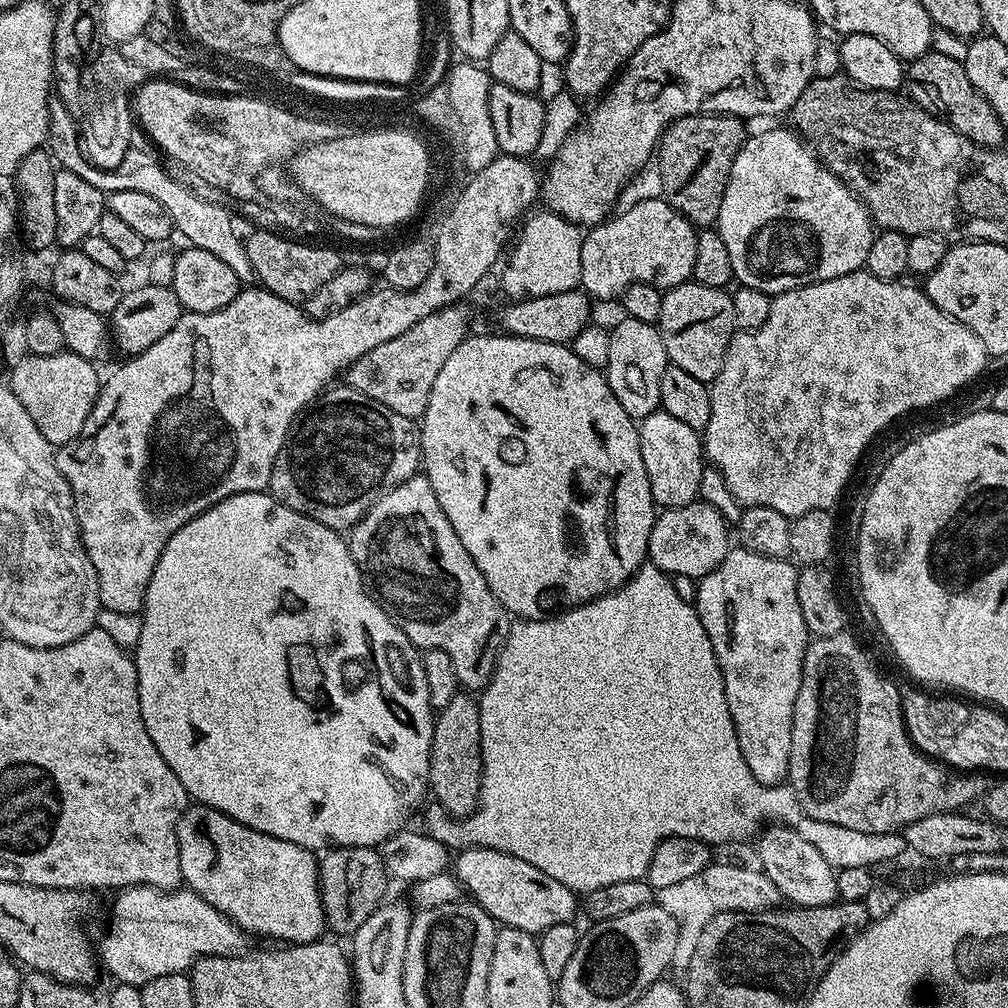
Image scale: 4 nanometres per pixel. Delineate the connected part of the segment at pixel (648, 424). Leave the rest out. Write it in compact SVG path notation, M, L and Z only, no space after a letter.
M662 410L643 417L638 427L642 462L646 466L646 478L650 482L652 501L661 509L691 504L699 497L698 481L706 467L701 433L695 432L693 428L686 426L686 422L681 422Z

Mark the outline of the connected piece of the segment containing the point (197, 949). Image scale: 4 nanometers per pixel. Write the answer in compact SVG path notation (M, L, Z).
M144 884L136 888L125 888L115 893L116 901L112 904L112 917L108 920L108 929L100 940L98 960L113 976L113 981L121 984L143 986L162 974L175 972L187 973L197 960L204 956L239 956L245 951L249 937L237 924L223 916L210 902L191 890L160 892L156 888L147 888Z

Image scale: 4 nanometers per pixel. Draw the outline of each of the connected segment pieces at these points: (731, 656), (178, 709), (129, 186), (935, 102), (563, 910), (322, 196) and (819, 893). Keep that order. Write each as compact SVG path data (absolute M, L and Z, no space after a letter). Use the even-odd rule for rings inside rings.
M736 546L726 554L726 558L722 558L717 568L700 577L695 585L694 607L722 670L726 702L730 706L730 718L734 718L742 758L746 758L750 774L754 774L765 788L783 785L788 779L794 702L798 698L804 655L810 643L810 633L802 618L802 606L798 606L797 571L797 565L791 559L763 556Z
M267 491L240 492L236 496L226 498L214 506L210 506L202 514L198 514L198 518L186 522L186 526L179 528L170 538L170 542L166 542L166 546L158 558L158 566L154 566L150 586L146 590L140 621L142 622L142 638L138 638L138 646L134 649L134 659L138 674L138 698L142 710L142 722L146 726L146 734L150 734L150 742L154 742L154 746L158 746L158 754L162 754L162 758L166 758L166 766L170 766L170 770L174 770L178 782L182 782L182 786L193 801L218 810L262 834L270 834L279 840L294 842L309 850L317 850L316 848L324 850L329 846L333 848L376 848L386 843L391 836L395 836L407 825L404 823L411 818L412 811L419 806L424 792L426 796L429 791L428 763L430 762L430 746L432 745L434 709L430 706L430 698L426 690L424 661L421 653L410 642L410 638L406 638L406 634L402 634L402 630L398 630L394 621L384 613L384 607L370 595L366 581L354 562L352 552L348 549L347 539L337 529L322 526L322 522L309 516L303 516L298 510L290 510L290 506L278 502L276 497Z
M51 95L48 98L48 138L47 147L54 157L57 165L69 168L78 178L86 178L90 186L94 186L102 193L117 192L118 190L139 190L141 194L150 194L162 210L172 219L172 227L177 233L181 232L185 236L187 243L193 248L201 248L214 258L222 258L230 270L239 278L241 285L252 286L257 283L254 266L250 262L250 254L246 254L244 240L236 233L236 228L232 225L232 216L220 204L215 204L212 200L203 200L196 192L191 192L184 184L179 184L162 165L156 161L158 152L155 147L138 148L132 146L125 156L125 160L117 169L100 170L89 163L85 155L82 154L79 140L81 138L81 125L75 115L69 114L66 106L57 98Z
M929 50L917 60L911 61L906 68L906 96L919 108L933 113L944 120L951 128L958 130L970 142L980 144L984 148L1001 147L1006 136L1002 122L998 122L998 114L994 114L994 106L982 98L979 90L966 78L963 64L954 62L954 58L946 58L946 54L938 54Z
M465 848L454 856L454 875L461 889L468 892L473 901L480 905L486 915L492 917L497 925L505 928L517 928L533 934L545 932L550 926L573 923L578 916L578 896L573 889L562 886L550 874L542 874L538 866L530 866L530 862L522 862L522 858L514 858L505 852L493 848Z
M396 128L374 131L356 132L350 137L318 142L300 149L291 157L290 177L305 195L321 205L329 217L340 217L387 230L410 219L419 210L420 203L424 200L424 191L428 188L428 152L424 149L423 142L412 132L399 132Z
M779 822L767 825L757 842L760 868L774 882L787 903L800 908L824 908L837 901L835 869L830 867L818 848L807 842L795 828Z

